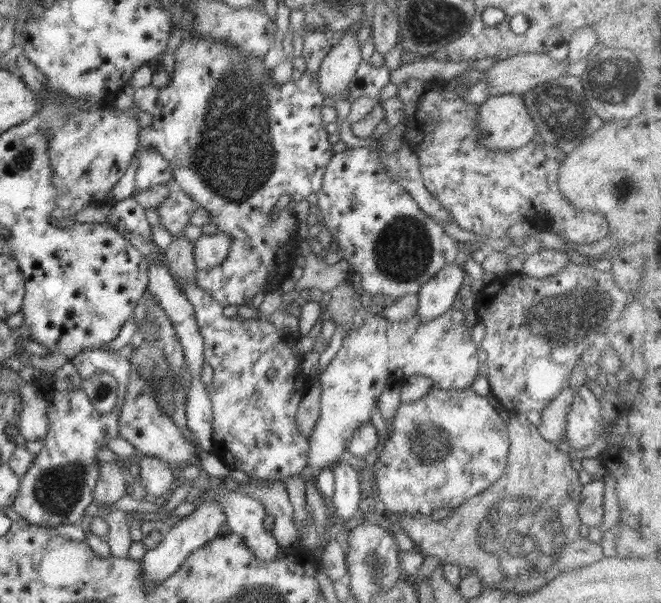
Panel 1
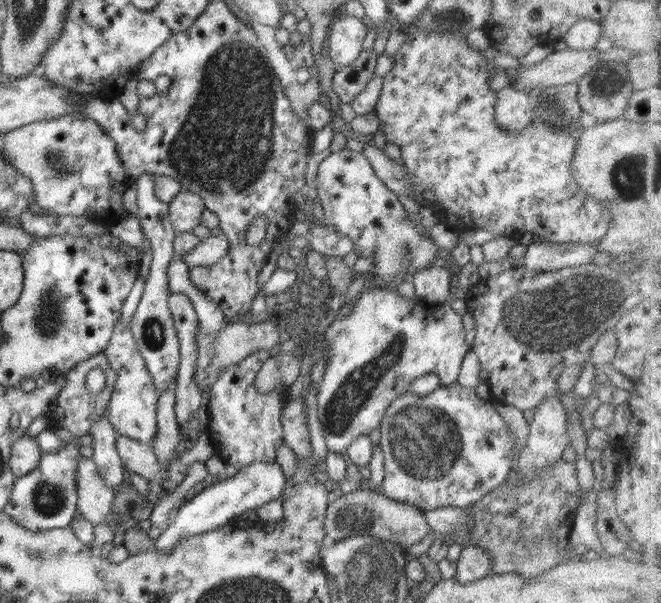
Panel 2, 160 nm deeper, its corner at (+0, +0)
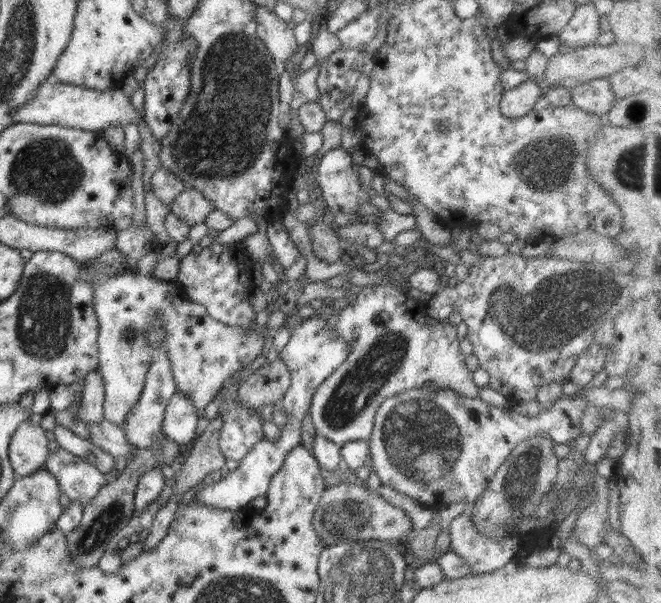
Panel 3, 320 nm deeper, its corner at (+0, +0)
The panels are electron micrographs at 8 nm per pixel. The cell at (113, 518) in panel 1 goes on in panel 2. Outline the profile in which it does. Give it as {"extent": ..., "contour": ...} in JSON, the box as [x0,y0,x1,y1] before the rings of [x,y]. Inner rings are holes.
{"extent":[77,457,114,525],"contour":[[[80,457],[77,464],[77,509],[93,525],[111,521],[114,490],[106,486],[99,477],[95,462],[88,457]]]}

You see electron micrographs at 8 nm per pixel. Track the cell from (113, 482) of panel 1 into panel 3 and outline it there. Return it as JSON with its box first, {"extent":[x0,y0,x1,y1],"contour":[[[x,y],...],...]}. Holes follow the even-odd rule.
{"extent":[77,369,105,428],"contour":[[[97,369],[91,370],[83,378],[84,392],[79,406],[77,416],[82,422],[85,422],[89,428],[105,418],[104,401],[105,389],[103,379]]]}

